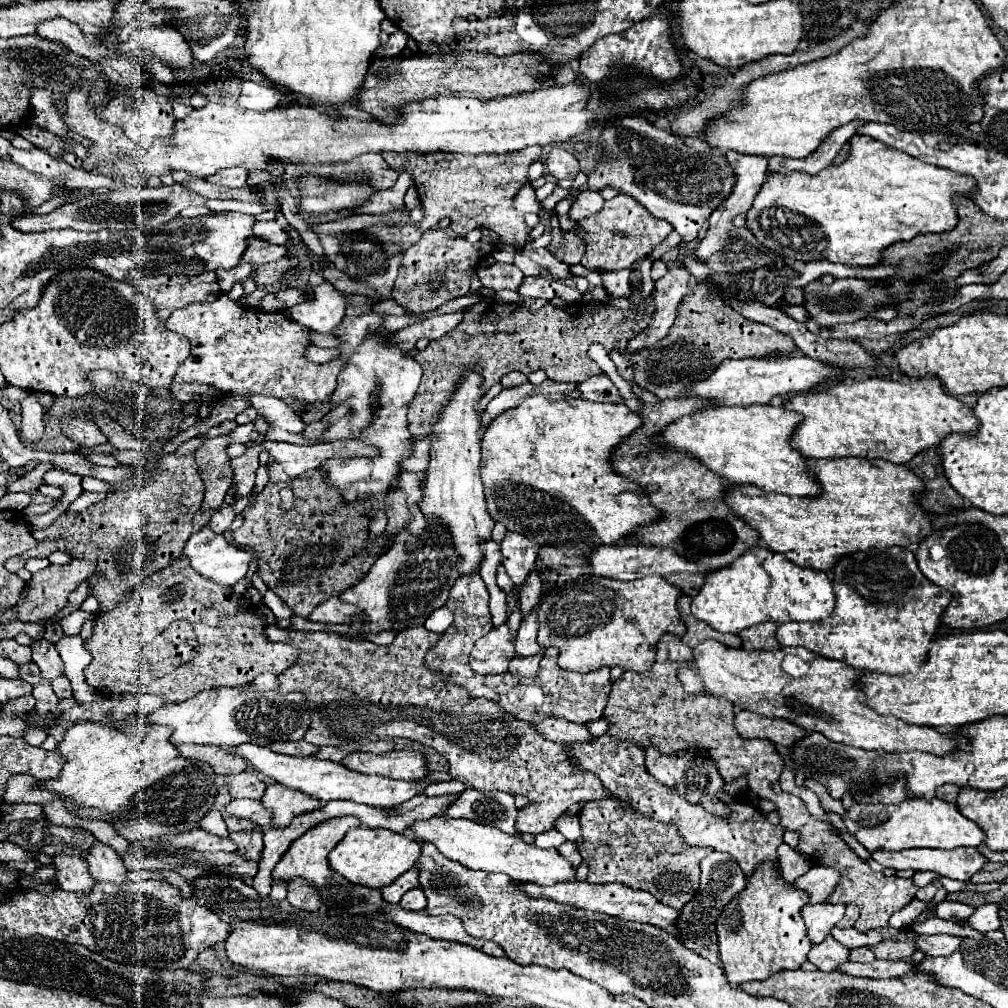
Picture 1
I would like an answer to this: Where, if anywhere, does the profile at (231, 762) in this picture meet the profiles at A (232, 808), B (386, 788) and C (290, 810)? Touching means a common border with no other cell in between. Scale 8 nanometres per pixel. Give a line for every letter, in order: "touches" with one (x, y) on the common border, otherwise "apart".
A: apart
B: touches (239, 756)
C: apart

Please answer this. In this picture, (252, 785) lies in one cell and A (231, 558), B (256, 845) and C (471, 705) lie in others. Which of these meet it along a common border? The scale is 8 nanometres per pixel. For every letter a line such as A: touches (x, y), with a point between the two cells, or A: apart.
A: apart
B: apart
C: apart

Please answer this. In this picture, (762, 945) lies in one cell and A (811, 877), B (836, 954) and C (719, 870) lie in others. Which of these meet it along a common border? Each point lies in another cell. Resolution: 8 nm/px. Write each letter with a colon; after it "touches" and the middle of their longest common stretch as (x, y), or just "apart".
A: touches (802, 890)
B: touches (808, 952)
C: touches (718, 918)

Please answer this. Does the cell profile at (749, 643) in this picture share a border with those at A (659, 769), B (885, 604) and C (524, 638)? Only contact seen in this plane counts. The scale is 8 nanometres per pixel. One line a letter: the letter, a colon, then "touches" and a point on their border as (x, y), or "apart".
A: apart
B: touches (775, 636)
C: apart

